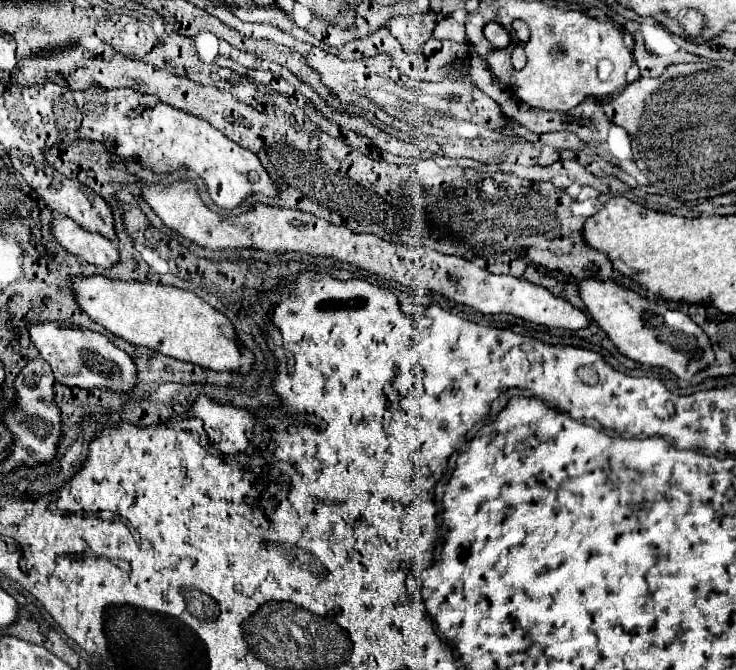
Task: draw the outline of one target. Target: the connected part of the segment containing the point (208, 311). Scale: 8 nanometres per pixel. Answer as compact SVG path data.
M100 274L84 278L72 276L70 286L80 310L108 332L134 346L146 346L176 360L194 362L210 370L248 372L252 366L252 354L238 346L232 322L200 300L194 292L152 282L112 280Z

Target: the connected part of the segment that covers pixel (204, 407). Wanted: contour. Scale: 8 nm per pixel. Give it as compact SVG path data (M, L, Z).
M198 396L192 410L204 420L208 438L218 444L224 454L245 452L254 435L251 432L252 414L232 404L216 402L208 396Z

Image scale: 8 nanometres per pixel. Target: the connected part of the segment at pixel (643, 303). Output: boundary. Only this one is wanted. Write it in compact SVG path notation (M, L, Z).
M584 278L578 282L578 294L590 318L606 332L618 352L626 358L646 366L666 368L682 380L690 380L698 370L704 370L714 362L708 336L684 312L644 298L616 280Z

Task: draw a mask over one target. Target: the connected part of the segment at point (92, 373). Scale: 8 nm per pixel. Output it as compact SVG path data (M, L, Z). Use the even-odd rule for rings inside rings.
M28 322L26 330L40 356L50 364L56 382L80 388L112 388L116 392L130 392L136 382L136 368L130 356L116 348L104 334L88 328L66 328L60 322Z

